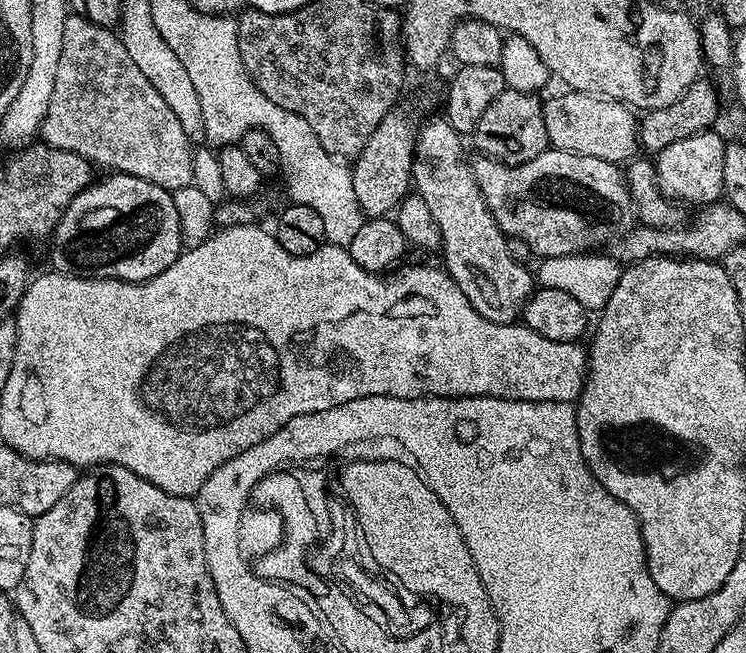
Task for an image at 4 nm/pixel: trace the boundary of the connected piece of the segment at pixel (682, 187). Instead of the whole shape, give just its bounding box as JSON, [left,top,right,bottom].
[654,130,726,205]

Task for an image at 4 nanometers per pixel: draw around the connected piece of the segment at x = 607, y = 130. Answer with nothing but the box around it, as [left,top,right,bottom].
[543,90,638,165]

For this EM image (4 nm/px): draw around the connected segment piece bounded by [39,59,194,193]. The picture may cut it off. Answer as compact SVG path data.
M133 59L128 64L120 64L120 72L112 72L112 64L104 68L104 92L64 92L64 76L54 77L54 88L60 92L50 94L48 109L44 115L44 125L39 130L43 143L58 150L85 156L93 165L100 164L104 170L113 173L124 172L127 176L146 178L158 186L174 193L182 186L193 183L192 151L194 145L188 140L182 125L167 106L162 95L150 84L149 79L138 68L132 68Z

